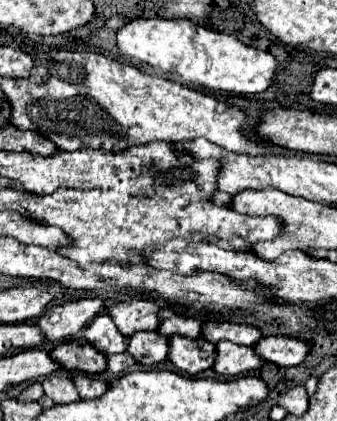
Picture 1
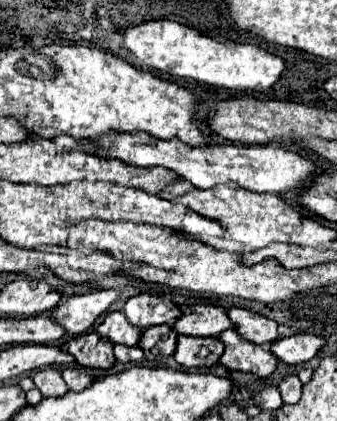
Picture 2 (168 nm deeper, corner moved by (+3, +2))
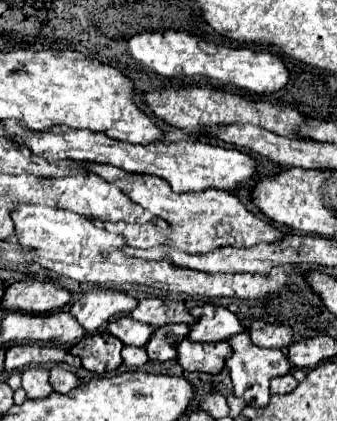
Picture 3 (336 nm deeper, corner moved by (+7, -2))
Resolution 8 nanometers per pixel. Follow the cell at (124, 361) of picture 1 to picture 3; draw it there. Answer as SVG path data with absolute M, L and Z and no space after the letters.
M125 346L123 352L121 352L121 358L123 358L123 364L125 366L143 366L149 358L147 358L147 352L143 348L133 348L133 346Z

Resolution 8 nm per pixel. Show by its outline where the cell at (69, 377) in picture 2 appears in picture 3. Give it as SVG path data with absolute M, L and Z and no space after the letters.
M53 366L53 368L49 370L49 374L51 374L49 382L51 382L51 386L53 386L55 392L69 394L69 392L77 386L77 376L75 376L73 372L61 368L61 366Z

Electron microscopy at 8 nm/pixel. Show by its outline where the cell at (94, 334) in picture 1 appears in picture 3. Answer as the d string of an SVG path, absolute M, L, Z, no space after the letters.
M123 316L109 324L109 334L119 338L125 346L145 346L153 334L153 328L149 324L141 324L129 316Z

